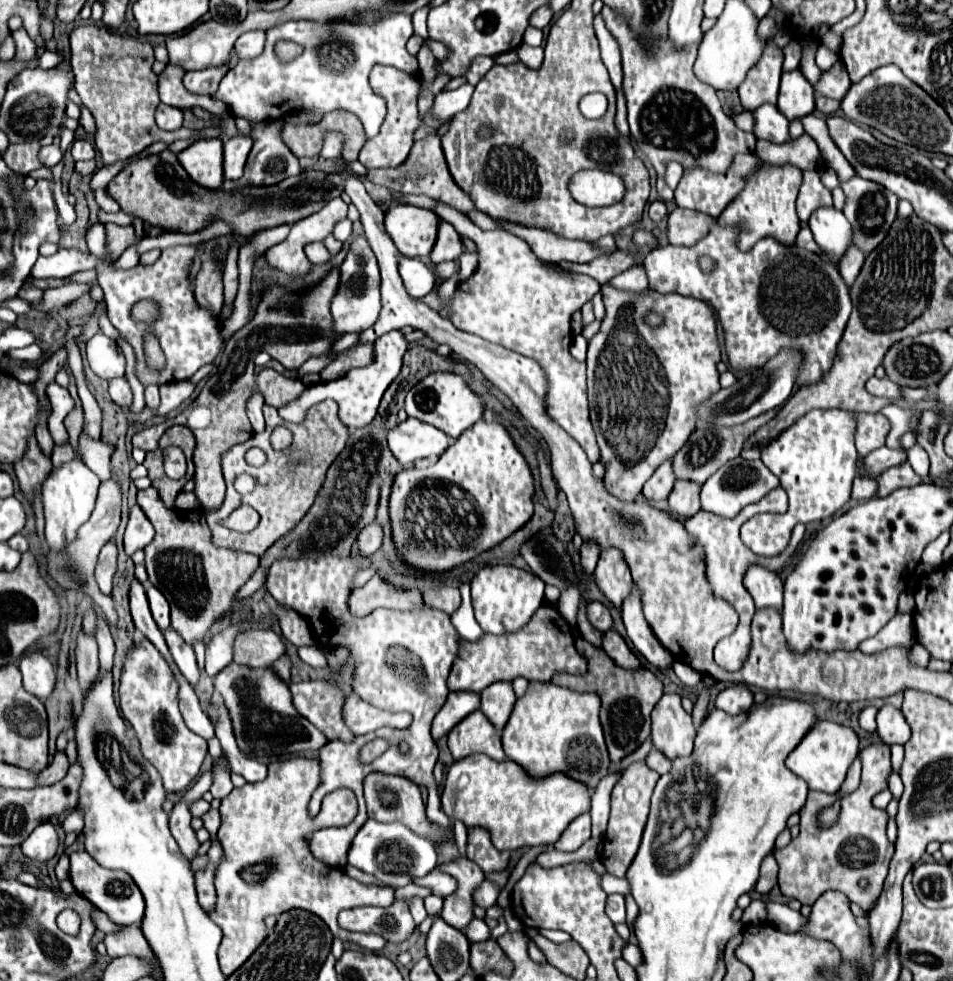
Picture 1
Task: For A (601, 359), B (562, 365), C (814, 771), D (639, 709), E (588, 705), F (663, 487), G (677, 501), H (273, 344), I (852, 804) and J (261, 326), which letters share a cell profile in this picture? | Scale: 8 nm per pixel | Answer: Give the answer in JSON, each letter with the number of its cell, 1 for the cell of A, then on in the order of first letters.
{"A":1,"B":2,"C":3,"D":4,"E":5,"F":6,"G":7,"H":8,"I":9,"J":8}

